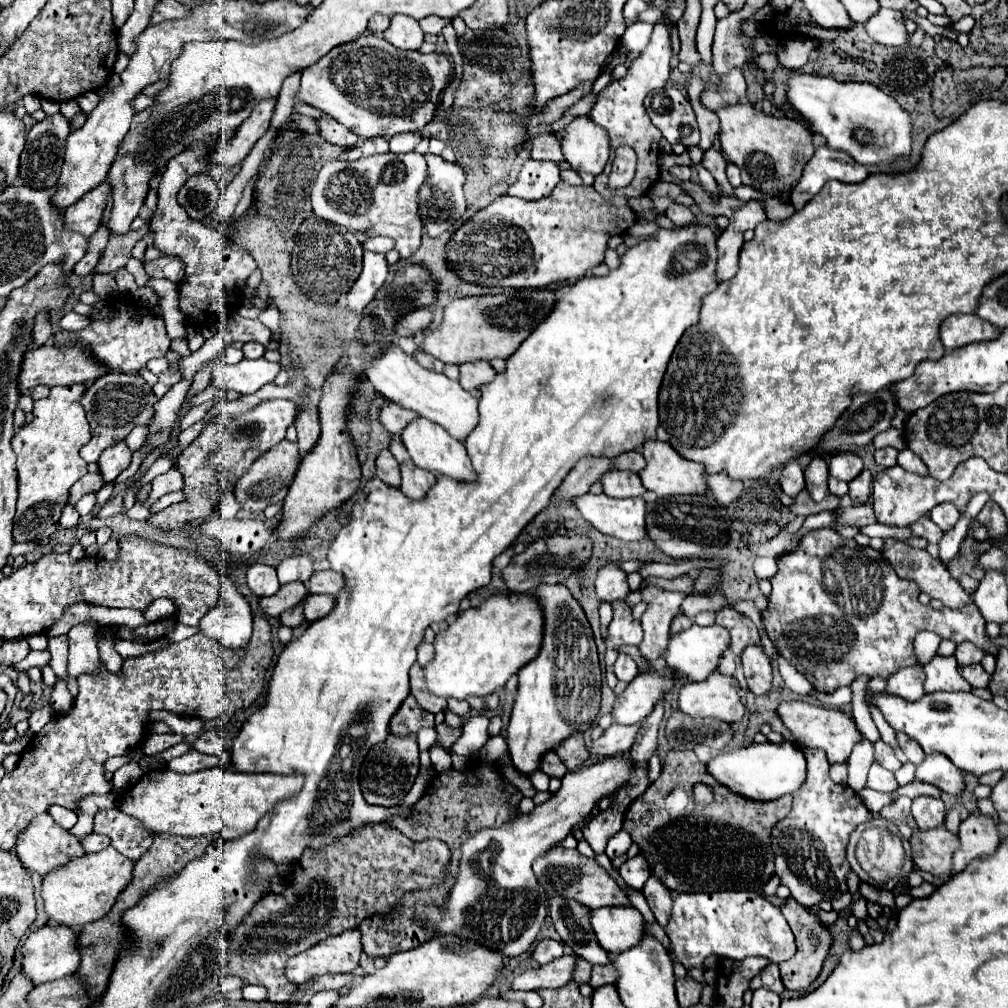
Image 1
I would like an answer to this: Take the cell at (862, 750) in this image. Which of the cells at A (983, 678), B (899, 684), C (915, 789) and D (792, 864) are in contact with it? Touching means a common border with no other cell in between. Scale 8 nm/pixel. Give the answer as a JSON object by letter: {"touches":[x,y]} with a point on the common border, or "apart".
{"A":"apart","B":"apart","C":"apart","D":{"touches":[851,788]}}

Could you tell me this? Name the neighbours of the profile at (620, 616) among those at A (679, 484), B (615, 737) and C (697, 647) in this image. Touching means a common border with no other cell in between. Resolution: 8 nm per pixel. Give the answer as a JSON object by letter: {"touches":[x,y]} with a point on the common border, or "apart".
{"A":"apart","B":"apart","C":"apart"}

